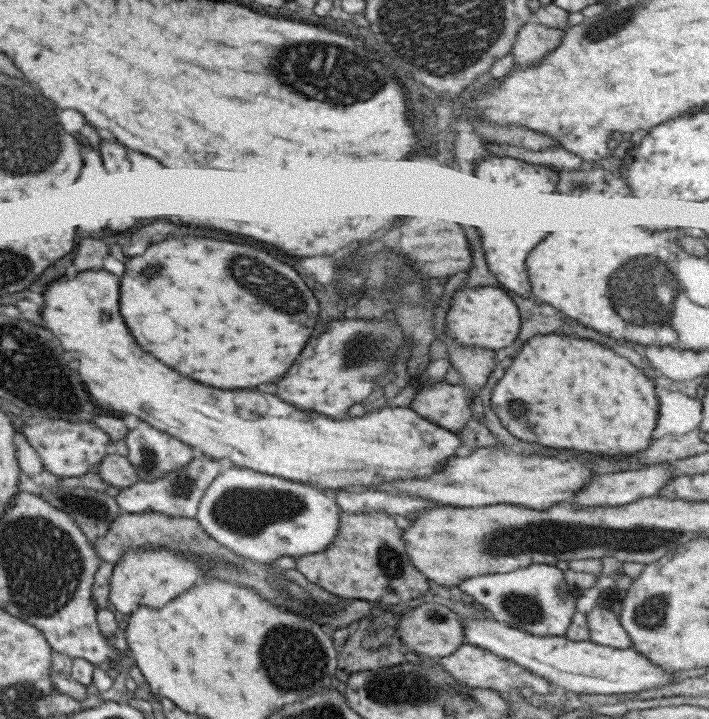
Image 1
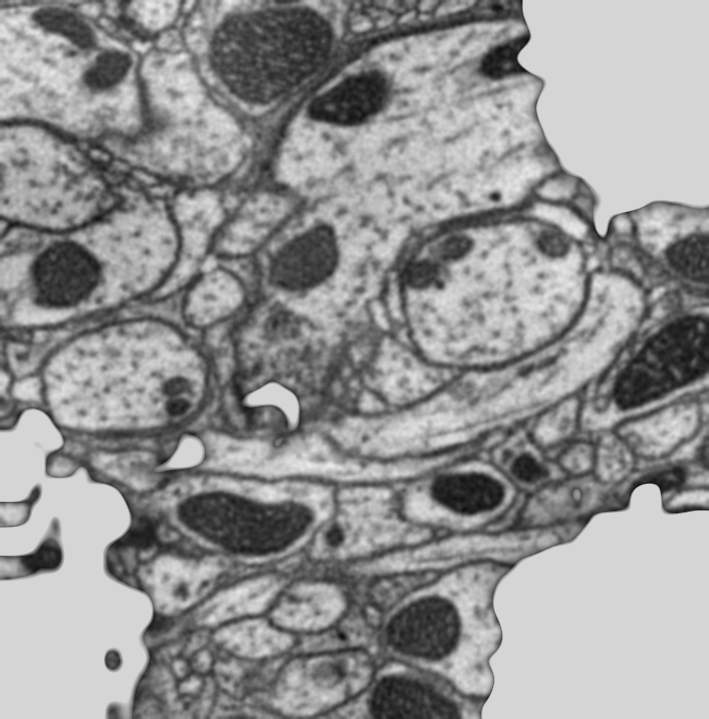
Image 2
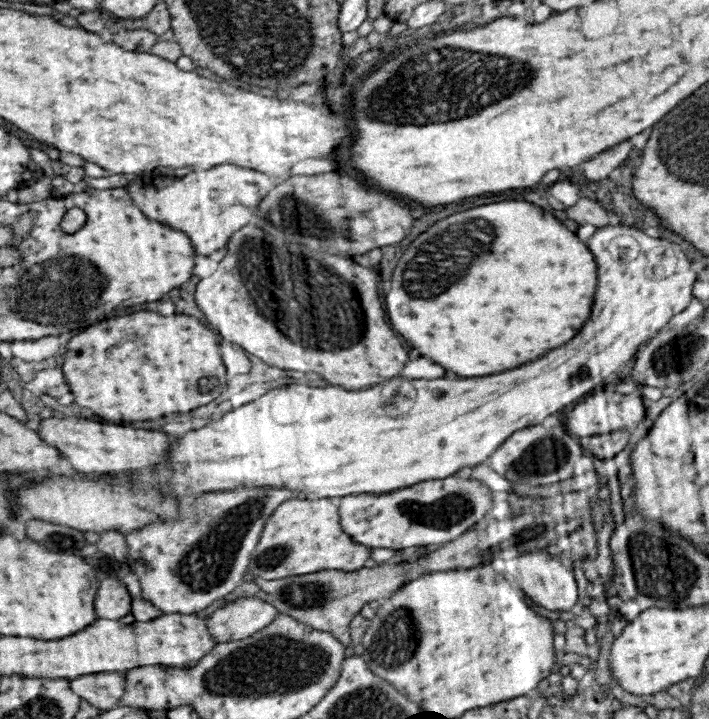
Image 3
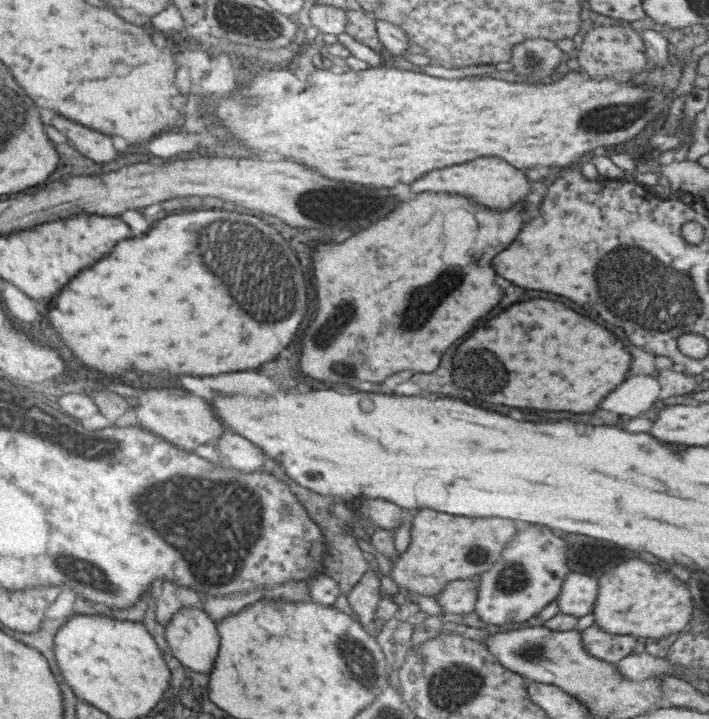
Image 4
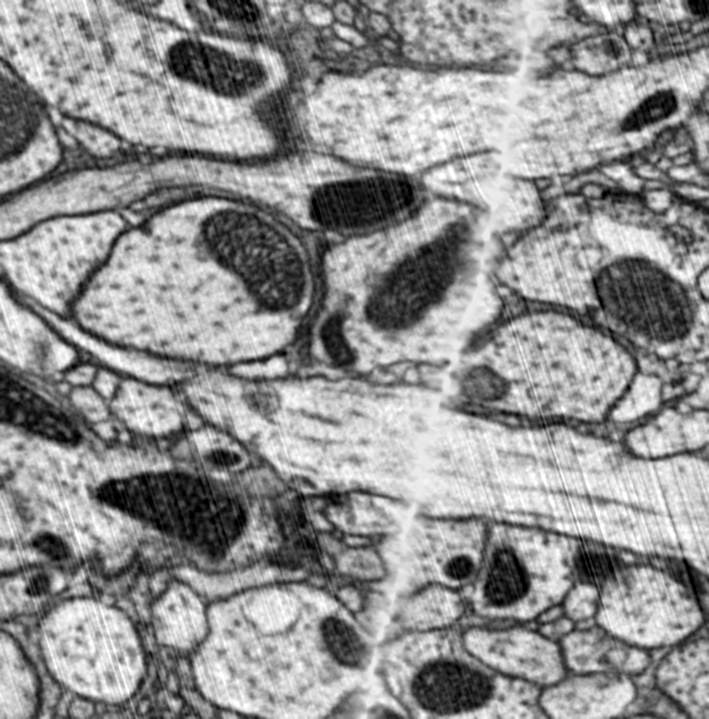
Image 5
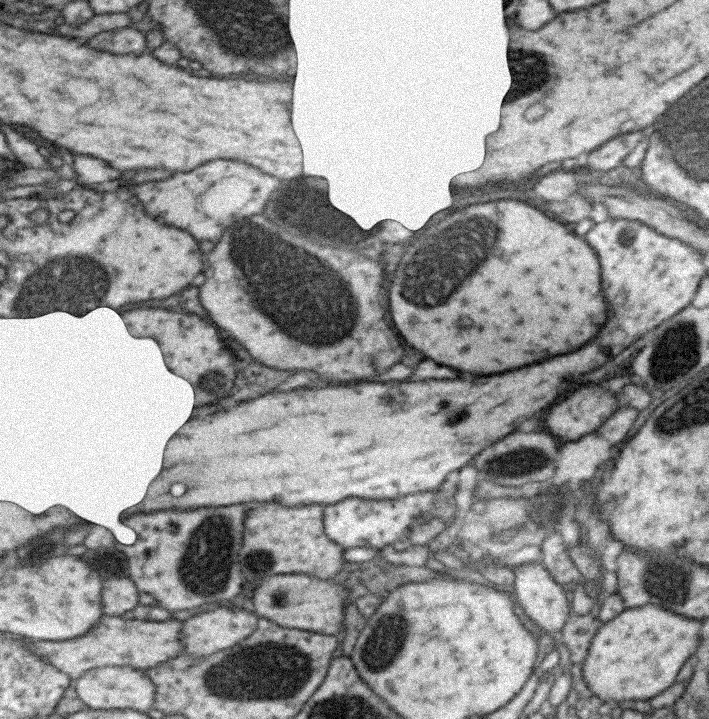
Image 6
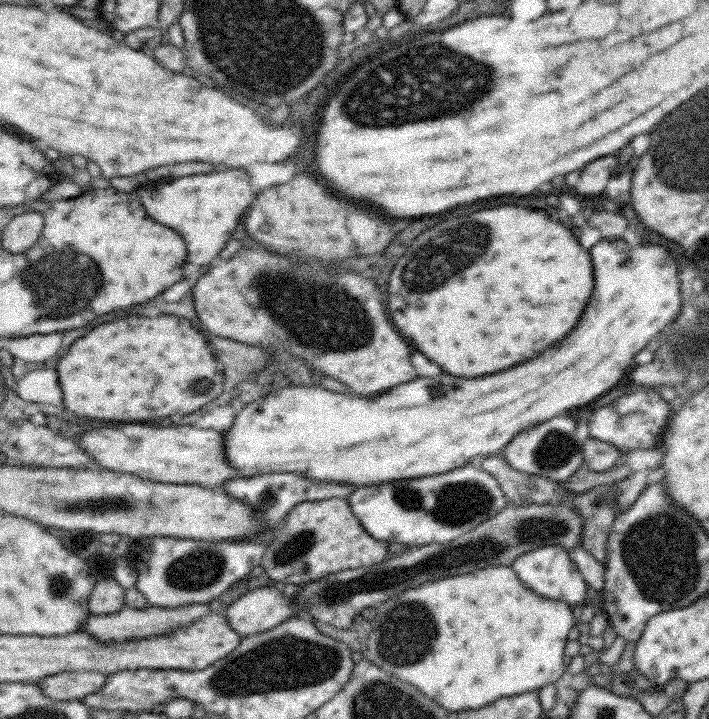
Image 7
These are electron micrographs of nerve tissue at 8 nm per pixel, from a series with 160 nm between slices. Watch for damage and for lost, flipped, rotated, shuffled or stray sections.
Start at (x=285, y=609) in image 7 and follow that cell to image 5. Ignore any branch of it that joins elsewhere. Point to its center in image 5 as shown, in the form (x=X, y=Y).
(x=523, y=654)

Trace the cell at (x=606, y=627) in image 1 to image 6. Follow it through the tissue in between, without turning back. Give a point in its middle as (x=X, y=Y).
(x=121, y=595)

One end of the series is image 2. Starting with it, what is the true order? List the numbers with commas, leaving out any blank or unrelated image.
2, 1, 7, 3, 6, 5, 4

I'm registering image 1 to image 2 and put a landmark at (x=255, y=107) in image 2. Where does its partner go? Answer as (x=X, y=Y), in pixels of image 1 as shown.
(x=452, y=79)

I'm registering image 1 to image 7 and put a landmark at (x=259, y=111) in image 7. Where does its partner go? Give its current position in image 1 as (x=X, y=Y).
(x=448, y=83)

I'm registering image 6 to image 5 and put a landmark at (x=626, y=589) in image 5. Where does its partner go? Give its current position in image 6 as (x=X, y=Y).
(x=81, y=582)

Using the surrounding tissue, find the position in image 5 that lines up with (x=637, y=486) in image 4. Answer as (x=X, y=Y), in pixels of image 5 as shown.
(x=636, y=493)

